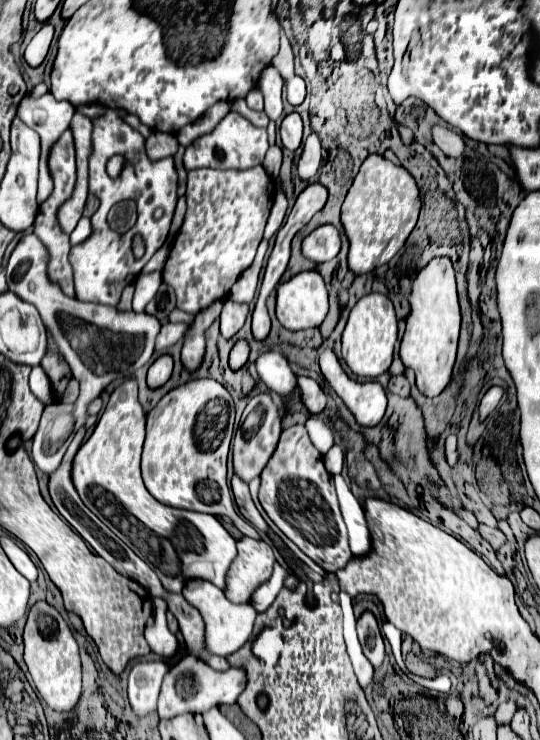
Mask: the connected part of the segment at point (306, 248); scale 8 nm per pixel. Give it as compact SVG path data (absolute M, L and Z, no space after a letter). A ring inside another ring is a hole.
M322 225L314 229L302 243L302 253L306 259L314 263L324 263L334 259L340 253L342 241L340 233L334 225Z

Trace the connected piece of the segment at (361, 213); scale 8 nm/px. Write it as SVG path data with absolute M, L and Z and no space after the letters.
M368 155L342 205L342 225L350 241L350 269L356 275L362 275L388 263L404 247L418 221L418 213L420 191L414 177L382 155Z

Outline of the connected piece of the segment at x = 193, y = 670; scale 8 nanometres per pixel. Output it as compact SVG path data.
M186 657L172 671L164 677L160 701L158 701L158 717L172 719L180 713L202 713L216 705L232 705L236 703L238 695L246 687L246 669L244 667L230 667L228 671L214 671L208 665L202 665L194 657Z

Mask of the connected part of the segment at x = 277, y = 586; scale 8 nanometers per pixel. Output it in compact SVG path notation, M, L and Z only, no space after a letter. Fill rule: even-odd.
M276 563L270 581L266 581L264 585L260 585L260 587L256 589L256 593L252 595L252 601L250 601L250 603L254 605L254 609L256 609L258 613L266 611L266 609L274 603L276 595L278 595L280 589L282 589L282 581L284 581L284 579L286 579L286 569L282 569L280 563Z

